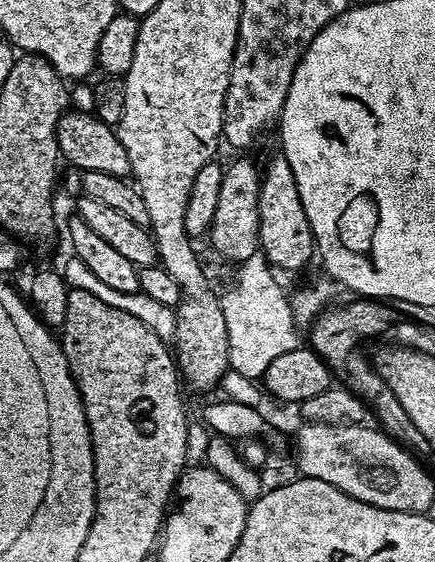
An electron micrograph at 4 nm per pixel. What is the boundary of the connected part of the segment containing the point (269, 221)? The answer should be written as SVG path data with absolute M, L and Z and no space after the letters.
M283 156L270 159L268 170L266 166L263 171L258 212L260 213L261 237L259 249L269 258L267 261L277 271L300 270L311 258L313 261L314 239L310 220L306 220L306 212L298 196L298 184L294 180L294 172Z

